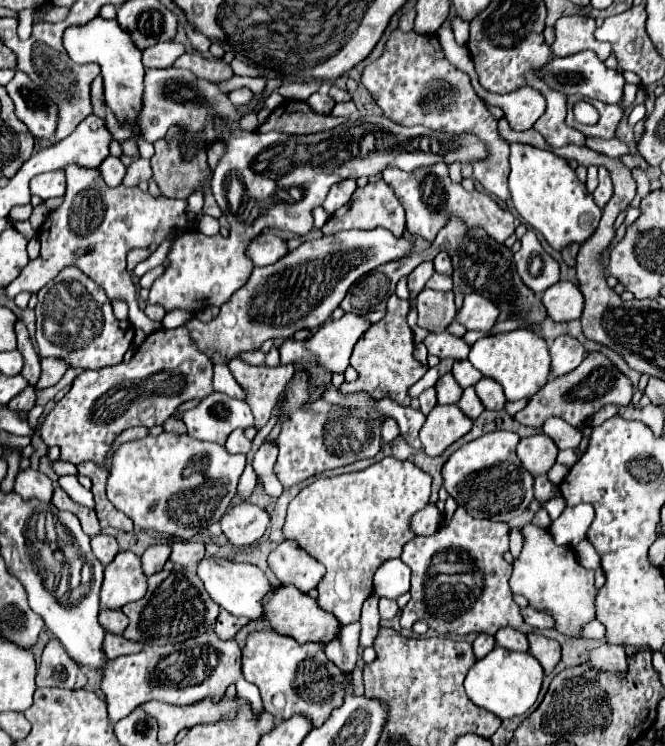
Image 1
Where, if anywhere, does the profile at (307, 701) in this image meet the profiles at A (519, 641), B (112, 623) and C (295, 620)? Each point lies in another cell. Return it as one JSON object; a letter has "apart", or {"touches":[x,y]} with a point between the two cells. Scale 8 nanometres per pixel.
{"A":"apart","B":"apart","C":{"touches":[294,638]}}

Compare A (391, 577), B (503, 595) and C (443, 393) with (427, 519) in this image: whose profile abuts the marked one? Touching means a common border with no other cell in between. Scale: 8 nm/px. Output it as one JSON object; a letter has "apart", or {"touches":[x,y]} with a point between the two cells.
{"A":"apart","B":{"touches":[429,534]},"C":"apart"}

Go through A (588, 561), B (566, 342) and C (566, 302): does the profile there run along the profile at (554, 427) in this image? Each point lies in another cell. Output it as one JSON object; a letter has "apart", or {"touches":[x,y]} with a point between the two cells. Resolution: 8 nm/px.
{"A":"apart","B":"apart","C":"apart"}

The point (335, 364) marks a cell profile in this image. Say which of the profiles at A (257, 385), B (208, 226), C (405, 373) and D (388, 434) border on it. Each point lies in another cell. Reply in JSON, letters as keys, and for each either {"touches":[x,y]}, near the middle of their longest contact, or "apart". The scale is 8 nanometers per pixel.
{"A":{"touches":[287,364]},"B":"apart","C":{"touches":[355,344]},"D":"apart"}

